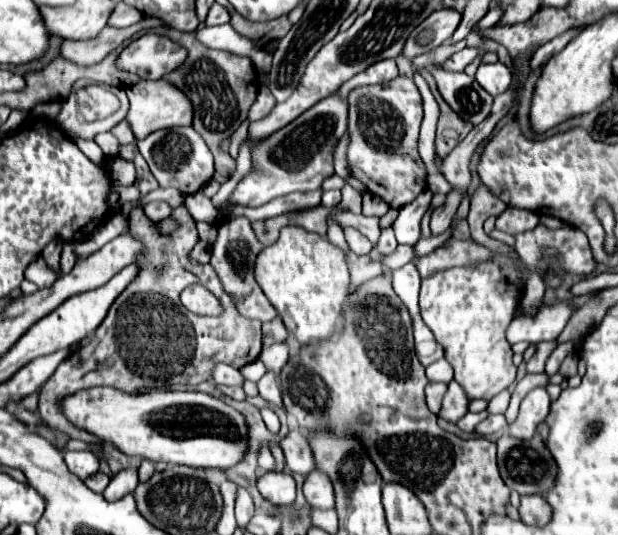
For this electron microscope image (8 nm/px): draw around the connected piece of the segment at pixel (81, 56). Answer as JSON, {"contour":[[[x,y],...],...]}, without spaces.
{"contour":[[[143,18],[141,24],[135,24],[135,26],[123,28],[123,30],[107,26],[91,40],[63,40],[59,54],[69,62],[75,62],[81,66],[91,66],[91,64],[103,60],[113,48],[117,48],[123,40],[131,38],[135,32],[145,30],[145,28],[157,28],[161,24],[163,22],[157,18]]]}

